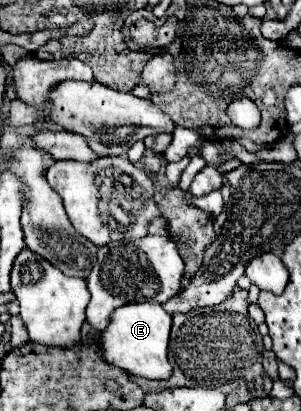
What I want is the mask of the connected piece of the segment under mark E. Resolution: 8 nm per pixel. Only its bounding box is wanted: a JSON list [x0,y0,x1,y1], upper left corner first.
[102,302,172,380]

